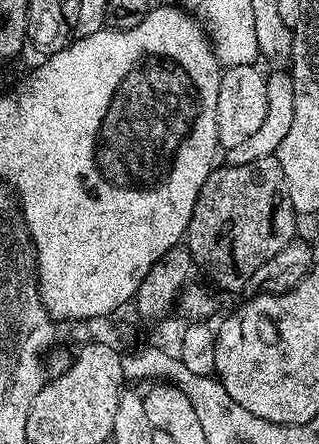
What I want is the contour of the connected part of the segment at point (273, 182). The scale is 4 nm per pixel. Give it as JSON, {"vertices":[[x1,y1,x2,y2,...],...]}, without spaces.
{"vertices":[[276,156,264,157,255,163,231,165,221,163,207,175,199,195,195,199,193,214,189,220,189,229,183,238,194,266,201,269,221,289,242,289,249,284,251,275,271,259,271,255,283,251,287,243,298,236,297,221,299,215,291,207,291,195,287,195,287,183,283,179,283,167]]}

